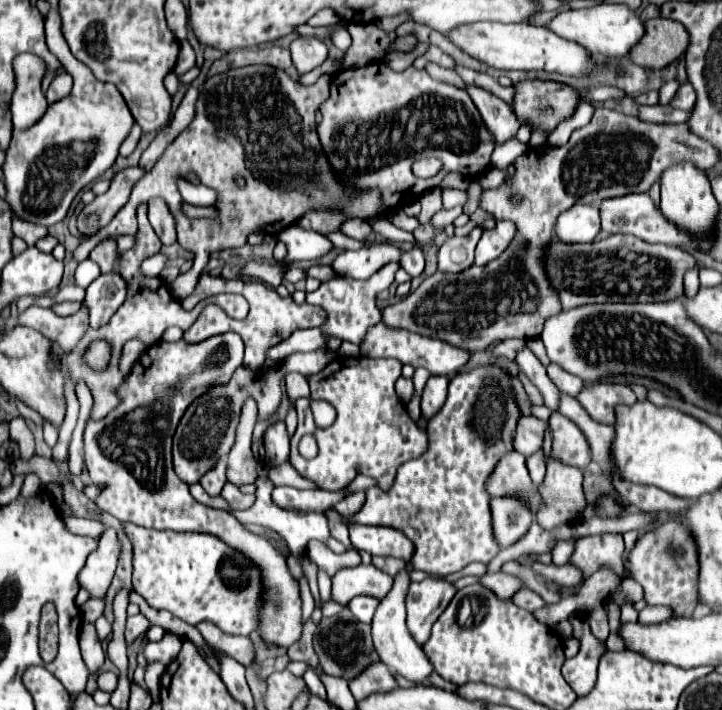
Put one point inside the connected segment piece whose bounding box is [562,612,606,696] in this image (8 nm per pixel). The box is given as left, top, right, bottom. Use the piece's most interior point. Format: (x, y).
(580, 672)

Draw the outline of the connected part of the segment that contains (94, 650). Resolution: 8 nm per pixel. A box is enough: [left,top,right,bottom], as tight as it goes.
[80,624,104,674]

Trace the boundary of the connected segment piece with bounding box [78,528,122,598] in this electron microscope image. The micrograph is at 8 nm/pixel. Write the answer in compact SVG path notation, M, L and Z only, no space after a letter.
M108 528L98 540L98 548L88 556L84 570L80 572L80 586L90 592L92 598L102 598L112 582L118 566L122 544L114 528Z

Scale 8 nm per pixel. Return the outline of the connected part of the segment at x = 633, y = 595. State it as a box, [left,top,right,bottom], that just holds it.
[610,578,642,608]

